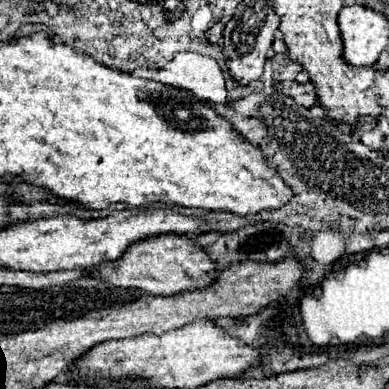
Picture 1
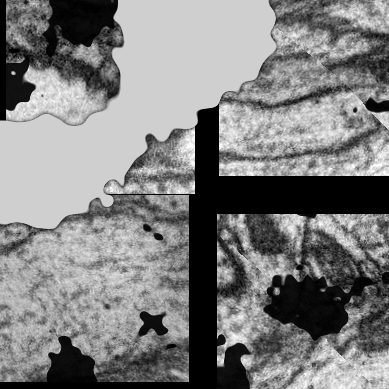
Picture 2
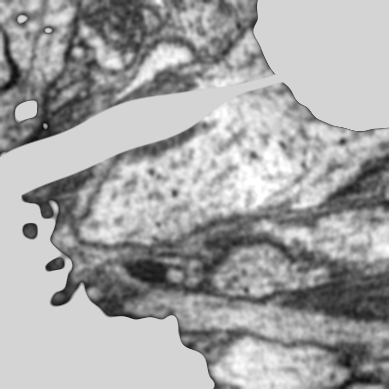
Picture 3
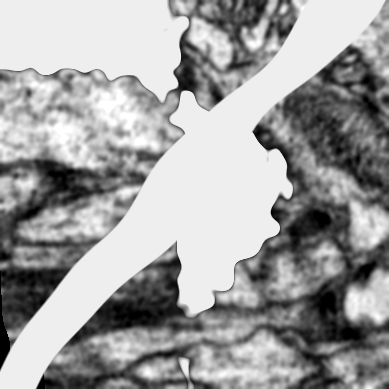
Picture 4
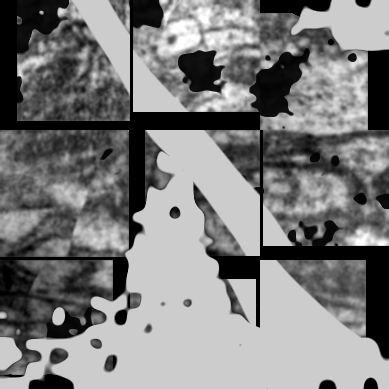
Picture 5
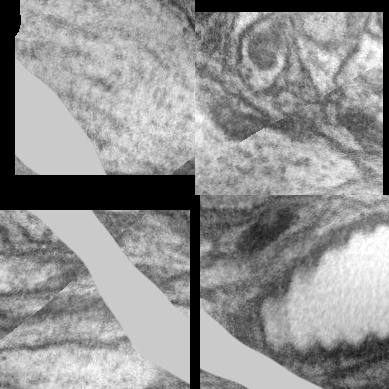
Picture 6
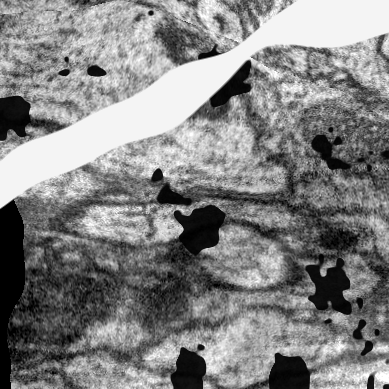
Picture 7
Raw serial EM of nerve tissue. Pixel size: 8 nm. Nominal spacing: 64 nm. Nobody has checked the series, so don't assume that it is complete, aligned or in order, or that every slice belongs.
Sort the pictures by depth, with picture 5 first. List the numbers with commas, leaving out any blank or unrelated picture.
5, 7, 4, 1, 3, 2, 6

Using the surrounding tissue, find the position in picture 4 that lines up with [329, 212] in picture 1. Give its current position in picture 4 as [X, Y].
[355, 195]

